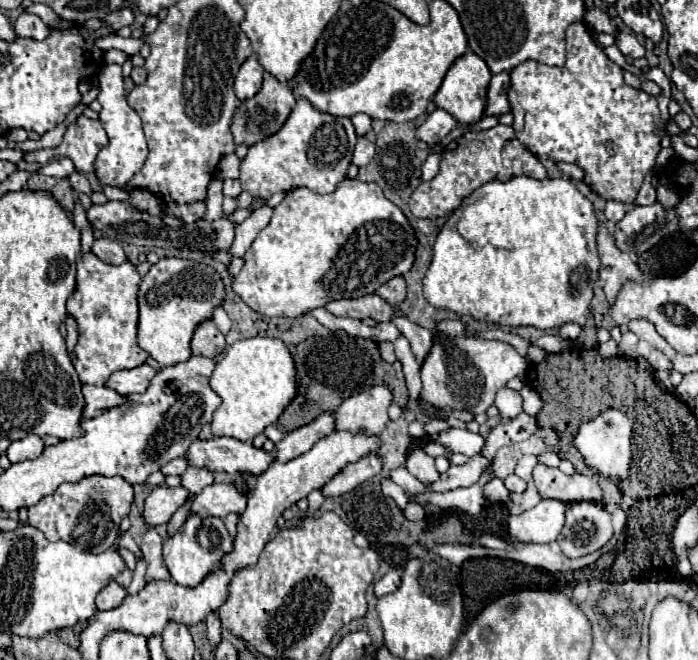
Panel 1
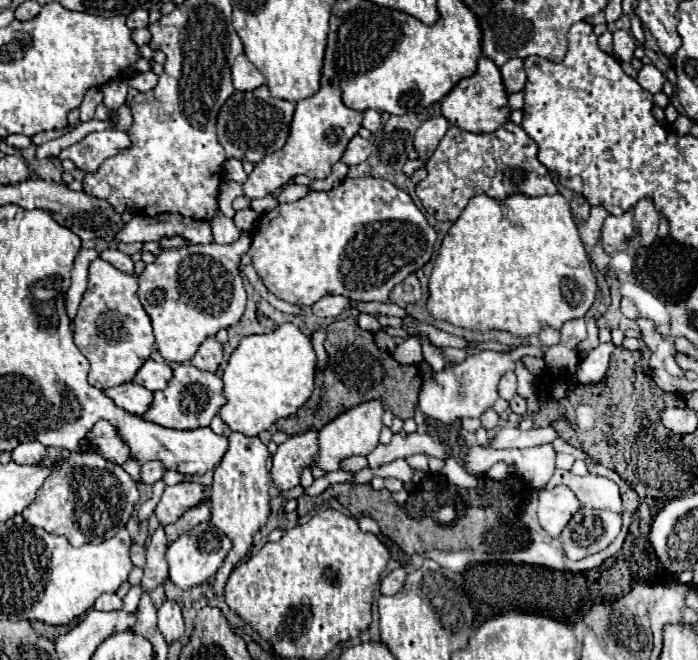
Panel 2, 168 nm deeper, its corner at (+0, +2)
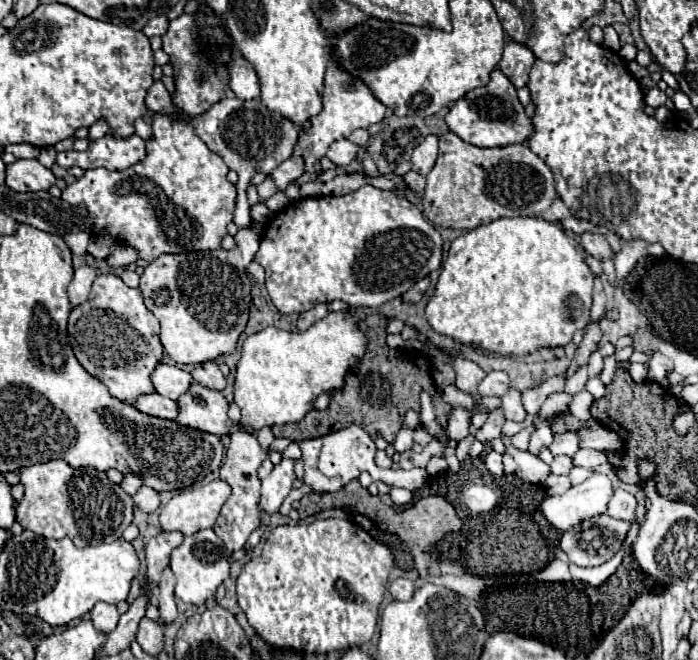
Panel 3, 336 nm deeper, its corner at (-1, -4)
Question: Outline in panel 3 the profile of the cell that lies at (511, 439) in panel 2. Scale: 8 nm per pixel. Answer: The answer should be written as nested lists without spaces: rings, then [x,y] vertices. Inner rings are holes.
[[[567,431],[563,435],[555,435],[549,451],[553,455],[567,455],[573,457],[579,451],[579,435],[577,431]]]

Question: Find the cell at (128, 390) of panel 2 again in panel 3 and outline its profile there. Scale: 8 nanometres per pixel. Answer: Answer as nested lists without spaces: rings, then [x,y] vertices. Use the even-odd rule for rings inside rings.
[[[151,393],[151,395],[141,395],[135,403],[135,409],[153,415],[153,417],[165,417],[165,419],[175,419],[177,417],[177,403],[159,395],[159,393]]]

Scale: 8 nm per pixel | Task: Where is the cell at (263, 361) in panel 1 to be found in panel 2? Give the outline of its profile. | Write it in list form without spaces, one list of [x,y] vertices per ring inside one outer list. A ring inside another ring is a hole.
[[[284,323],[282,327],[266,335],[244,337],[240,345],[234,349],[234,353],[230,355],[228,365],[222,373],[226,405],[218,413],[220,419],[228,425],[230,431],[244,433],[246,437],[256,437],[260,431],[268,431],[278,419],[296,413],[298,407],[308,401],[314,387],[314,367],[316,367],[316,355],[310,337],[302,333],[298,327],[294,327],[292,323]]]

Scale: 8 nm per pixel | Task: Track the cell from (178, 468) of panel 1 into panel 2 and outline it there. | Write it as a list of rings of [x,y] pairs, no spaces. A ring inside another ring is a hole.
[[[148,461],[142,465],[142,483],[154,485],[158,479],[162,479],[164,473],[166,473],[166,469],[164,469],[164,465],[160,465],[160,461]]]

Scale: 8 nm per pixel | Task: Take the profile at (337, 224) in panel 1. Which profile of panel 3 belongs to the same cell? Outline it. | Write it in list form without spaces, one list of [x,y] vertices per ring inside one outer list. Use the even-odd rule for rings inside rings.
[[[371,185],[347,195],[329,195],[319,199],[299,199],[277,213],[261,239],[255,261],[265,269],[267,291],[273,305],[281,313],[303,313],[317,303],[335,299],[351,307],[379,307],[387,299],[403,295],[415,281],[427,277],[441,265],[443,239],[439,231],[421,215],[421,211],[407,199],[395,197],[391,191],[381,191]]]

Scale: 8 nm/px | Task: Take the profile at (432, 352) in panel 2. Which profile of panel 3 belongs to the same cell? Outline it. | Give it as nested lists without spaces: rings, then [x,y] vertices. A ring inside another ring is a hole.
[[[455,385],[443,387],[443,389],[441,389],[441,397],[443,397],[449,405],[457,405],[457,407],[463,407],[463,409],[467,409],[467,411],[471,411],[473,405],[475,405],[475,401],[473,401],[467,393],[459,391]]]

